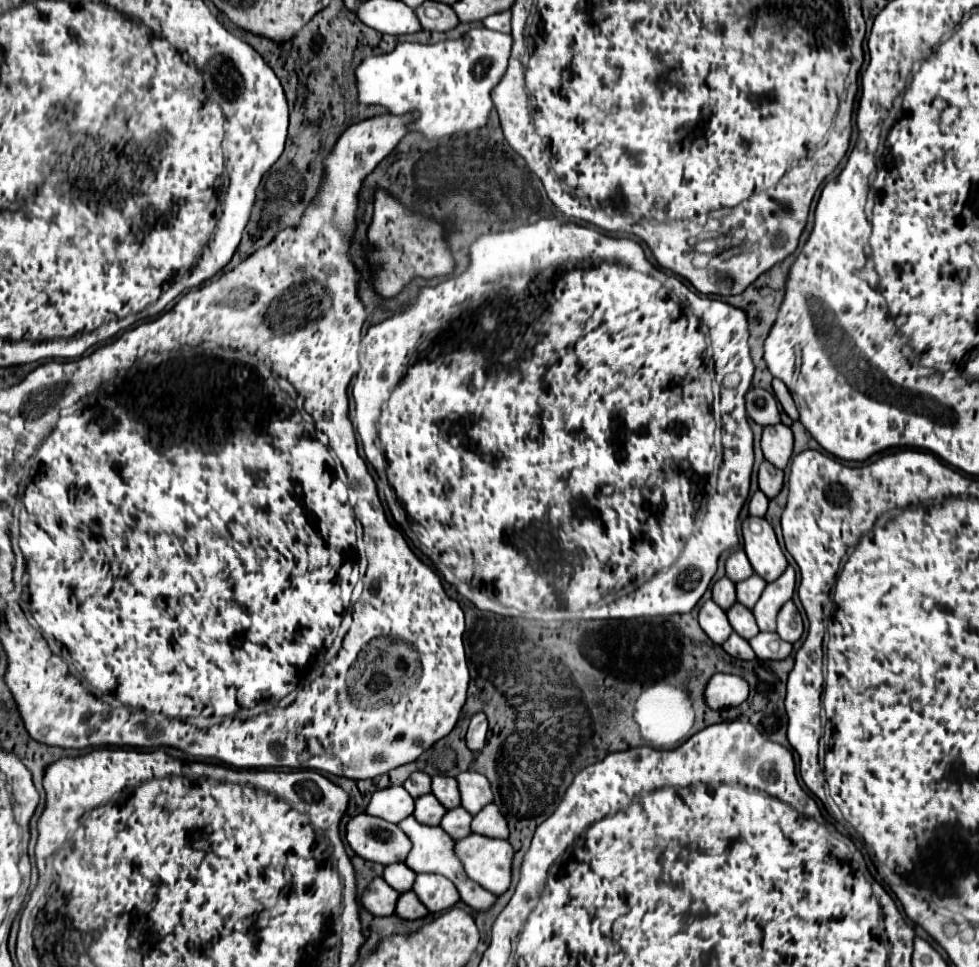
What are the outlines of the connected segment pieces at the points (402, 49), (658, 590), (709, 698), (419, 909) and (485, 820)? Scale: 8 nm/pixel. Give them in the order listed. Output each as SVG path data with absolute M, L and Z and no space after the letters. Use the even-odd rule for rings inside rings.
M485 27L467 31L461 39L455 41L441 41L435 45L419 45L419 43L401 43L387 55L375 55L363 59L357 67L357 89L359 89L359 103L365 105L383 105L391 113L401 115L405 111L419 111L419 121L411 125L411 131L423 133L425 139L441 139L445 135L453 135L457 131L473 131L487 123L487 117L493 109L491 103L491 89L501 81L505 75L505 67L509 61L511 51L511 35L497 33Z
M541 219L515 231L481 235L471 245L469 257L471 263L463 275L451 277L437 287L423 287L415 303L383 323L369 327L363 337L361 369L353 385L353 425L363 444L365 459L374 469L385 468L389 485L405 509L409 519L409 525L405 525L407 537L411 539L413 535L421 543L413 541L413 545L429 555L439 573L481 611L505 617L533 617L539 621L633 619L689 613L707 591L721 553L739 545L737 519L751 485L755 457L753 431L745 413L745 393L751 387L755 367L747 345L747 315L729 303L699 297L675 275L667 275L657 267L653 273L641 245L633 239L607 237L591 227L559 219ZM585 255L593 255L599 263L585 269ZM709 376L715 377L721 392L711 393ZM715 419L723 423L723 463L717 474L715 493L707 494L707 479L715 459Z
M717 673L709 679L705 689L705 701L711 709L729 709L741 705L749 695L749 685L739 675Z
M407 891L399 897L397 901L397 915L401 919L407 919L407 921L415 921L415 919L423 919L429 915L427 907L417 899L417 895L413 891Z
M495 803L483 807L471 823L471 829L479 835L491 837L491 839L507 839L509 837L509 827L505 823L505 817L501 815L499 807Z

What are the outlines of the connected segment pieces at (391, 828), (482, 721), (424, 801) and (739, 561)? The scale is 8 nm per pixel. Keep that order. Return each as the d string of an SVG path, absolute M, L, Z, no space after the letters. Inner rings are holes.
M367 813L347 823L347 841L359 857L381 865L403 863L411 847L409 837L397 825Z
M477 713L471 717L469 723L469 731L467 731L467 747L477 753L481 751L481 747L485 747L485 733L487 733L487 717L483 713Z
M431 793L415 799L415 813L413 815L423 825L439 825L445 811L447 809L441 803L437 803L437 799Z
M737 549L737 551L731 553L731 557L725 563L725 569L727 569L727 577L733 583L745 581L745 579L749 579L753 575L753 567L751 567L751 563L749 563L743 549Z

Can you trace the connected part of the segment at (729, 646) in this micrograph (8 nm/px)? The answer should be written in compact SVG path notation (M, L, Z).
M733 633L733 635L723 643L723 649L725 649L731 657L737 657L737 659L745 659L745 661L755 659L753 649L749 647L749 641L745 641L743 637L739 637L737 633Z

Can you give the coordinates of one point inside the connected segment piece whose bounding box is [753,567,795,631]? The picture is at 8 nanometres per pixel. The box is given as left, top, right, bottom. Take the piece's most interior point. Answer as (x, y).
(776, 594)

